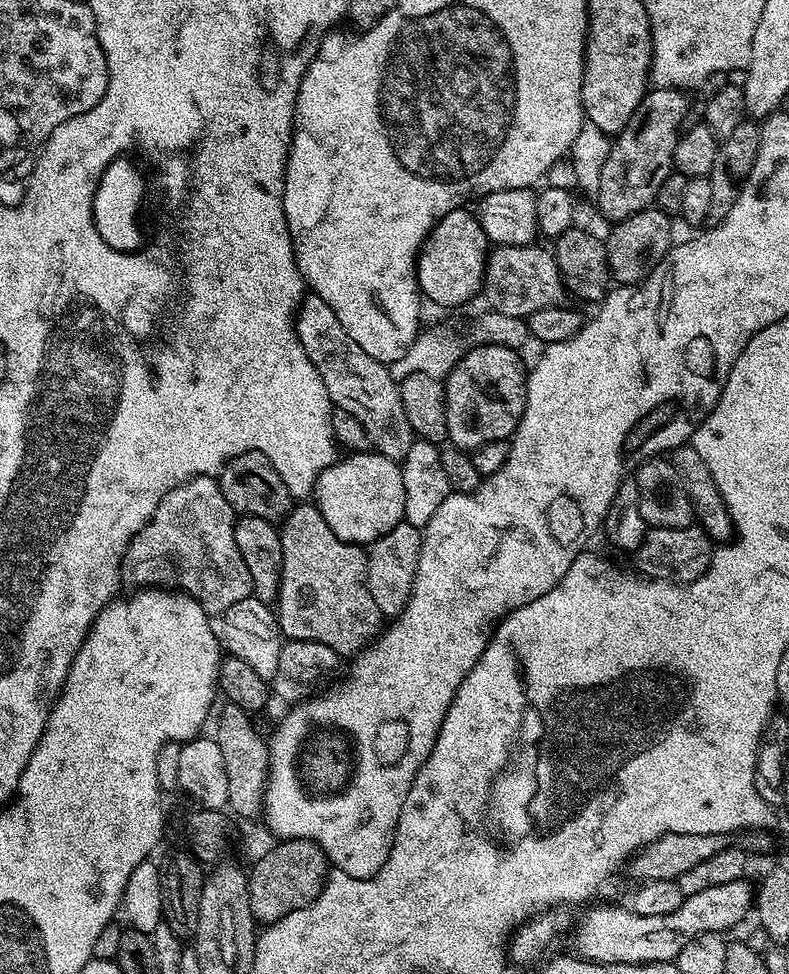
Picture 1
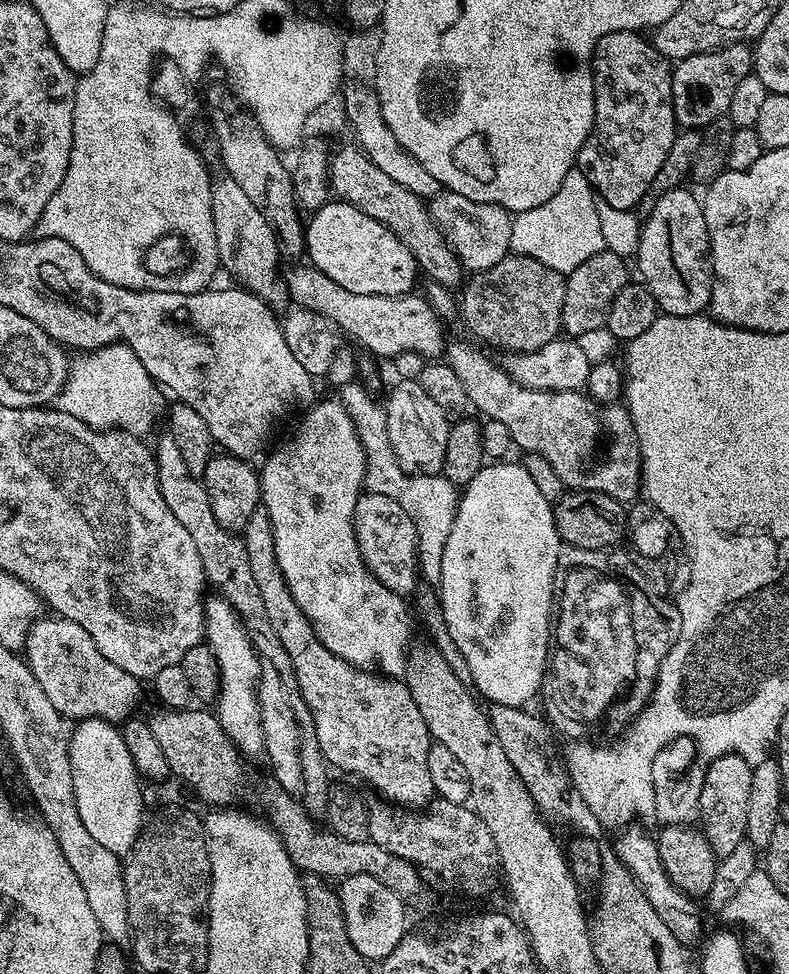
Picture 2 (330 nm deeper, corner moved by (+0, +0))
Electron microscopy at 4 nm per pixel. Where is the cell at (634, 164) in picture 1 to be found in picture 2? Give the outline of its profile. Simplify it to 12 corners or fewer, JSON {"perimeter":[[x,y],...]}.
{"perimeter":[[747,43],[675,61],[672,105],[681,129],[723,117],[742,78]]}

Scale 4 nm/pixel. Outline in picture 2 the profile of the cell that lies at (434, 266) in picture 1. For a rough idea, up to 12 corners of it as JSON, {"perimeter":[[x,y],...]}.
{"perimeter":[[336,198],[311,213],[306,256],[353,294],[407,296],[414,254]]}

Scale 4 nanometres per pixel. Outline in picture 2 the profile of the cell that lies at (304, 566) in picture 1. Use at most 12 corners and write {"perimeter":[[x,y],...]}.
{"perimeter":[[242,539],[324,759],[393,806],[437,795],[407,684],[322,646],[276,565]]}

